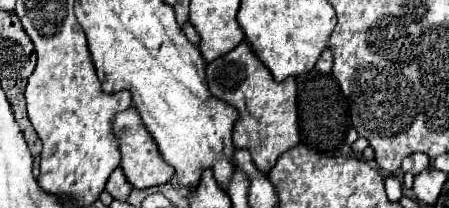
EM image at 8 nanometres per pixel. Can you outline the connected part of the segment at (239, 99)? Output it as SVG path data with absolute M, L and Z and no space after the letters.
M248 42L238 44L228 54L206 64L206 82L210 94L230 104L238 112L232 142L236 148L248 148L260 172L268 174L280 154L298 144L298 112L296 112L296 80L286 78L276 82L270 70L258 62L256 52Z

